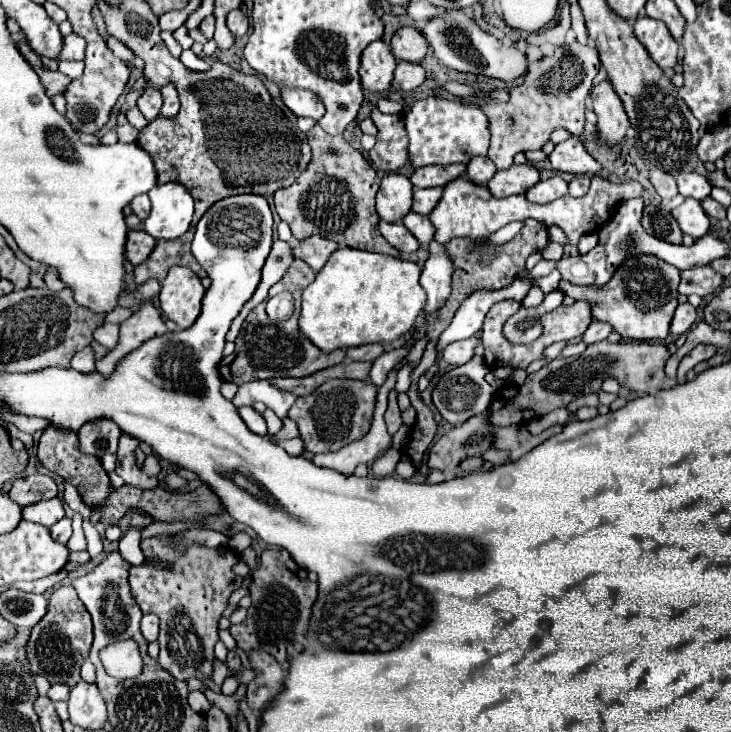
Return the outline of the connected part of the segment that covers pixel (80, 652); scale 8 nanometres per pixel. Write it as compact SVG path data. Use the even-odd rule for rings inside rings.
M62 585L50 595L48 611L40 619L40 623L32 629L28 641L28 659L30 671L46 677L50 683L62 683L74 687L80 683L80 667L88 659L88 651L92 645L92 619L84 609L84 603L76 597L72 585Z

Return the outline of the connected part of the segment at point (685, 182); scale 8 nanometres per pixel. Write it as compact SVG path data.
M680 173L676 177L678 181L678 189L680 189L680 195L684 197L692 197L692 199L704 199L710 195L710 183L706 181L706 177L698 175L698 173Z

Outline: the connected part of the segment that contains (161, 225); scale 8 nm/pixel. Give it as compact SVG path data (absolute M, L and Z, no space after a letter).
M156 185L148 195L152 213L144 221L144 231L154 239L176 239L176 235L184 235L194 213L194 199L184 185Z

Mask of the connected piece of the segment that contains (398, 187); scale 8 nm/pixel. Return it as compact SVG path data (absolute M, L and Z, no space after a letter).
M390 173L382 179L376 197L376 211L380 219L398 223L412 207L412 183L400 173Z

